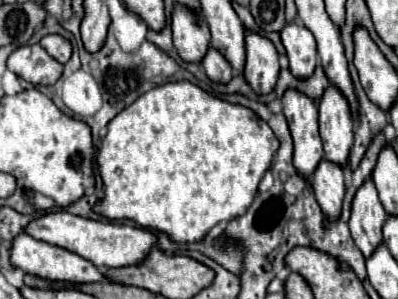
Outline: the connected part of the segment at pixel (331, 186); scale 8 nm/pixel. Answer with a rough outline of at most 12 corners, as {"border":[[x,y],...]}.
{"border":[[318,163],[312,179],[322,211],[336,219],[344,199],[344,173]]}

